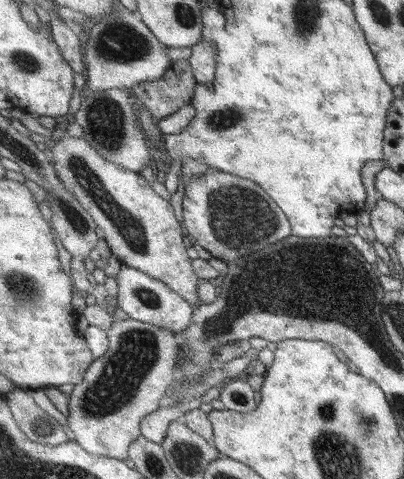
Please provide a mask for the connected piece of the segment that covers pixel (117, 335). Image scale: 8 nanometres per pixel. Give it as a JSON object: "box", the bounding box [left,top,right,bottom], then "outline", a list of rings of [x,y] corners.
{"box":[67,318,179,462],"outline":[[[133,318],[116,319],[108,331],[110,348],[103,357],[92,363],[83,381],[75,386],[68,397],[67,425],[75,434],[75,441],[92,455],[111,457],[129,462],[130,449],[142,435],[142,420],[158,411],[177,382],[179,336],[167,328],[157,327]]]}

